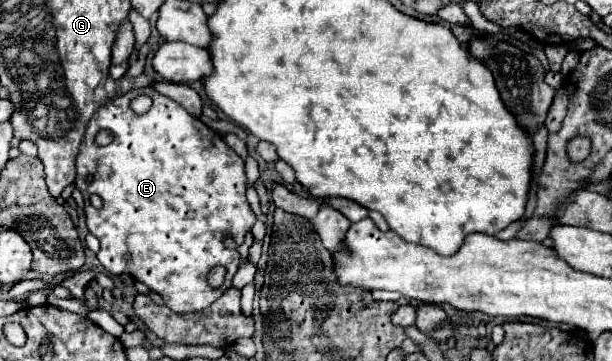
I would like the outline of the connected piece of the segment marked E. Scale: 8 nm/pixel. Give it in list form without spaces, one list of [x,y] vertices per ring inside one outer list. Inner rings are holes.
[[[139,88],[123,96],[111,98],[101,108],[97,108],[79,146],[75,188],[85,198],[87,228],[101,242],[97,258],[109,274],[131,274],[135,280],[147,284],[153,292],[157,292],[163,298],[165,306],[169,306],[175,312],[205,310],[227,288],[231,288],[231,278],[241,264],[241,256],[237,250],[229,250],[223,240],[233,238],[235,244],[243,244],[245,236],[251,232],[255,224],[255,214],[245,196],[245,164],[225,144],[221,134],[205,126],[199,118],[191,116],[175,100],[159,94],[153,88]],[[139,94],[147,94],[153,100],[151,110],[141,116],[129,108],[129,102]],[[103,128],[111,130],[113,142],[101,148],[93,142],[93,138]],[[87,174],[93,174],[91,184],[85,182]],[[91,194],[101,196],[103,208],[97,210],[89,204]],[[127,252],[133,256],[131,262],[125,262],[123,258]],[[217,264],[225,266],[227,274],[223,286],[211,288],[207,284],[207,272]]]

